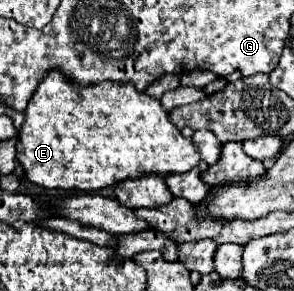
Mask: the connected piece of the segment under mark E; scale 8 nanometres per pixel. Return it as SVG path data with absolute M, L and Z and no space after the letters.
M51 71L25 109L17 159L31 183L67 191L99 191L145 173L187 173L201 161L201 155L195 143L169 123L167 115L159 99L139 93L133 85L105 81L81 87L69 83L59 71Z

